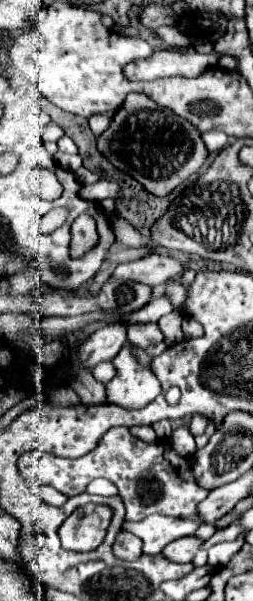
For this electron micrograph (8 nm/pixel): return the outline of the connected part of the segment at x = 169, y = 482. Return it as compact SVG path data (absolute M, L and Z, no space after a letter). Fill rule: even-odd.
M115 427L109 429L97 449L93 449L89 455L83 455L79 459L61 459L51 453L24 453L18 460L18 468L24 479L39 479L43 476L42 485L55 487L57 491L73 497L85 491L89 481L103 477L109 479L117 489L127 509L129 521L145 519L151 513L171 515L171 517L183 517L183 519L195 519L197 517L197 503L209 495L205 487L201 487L197 481L193 481L193 471L189 471L189 459L179 455L169 443L143 443L139 437L133 437L127 427ZM147 481L159 481L161 487L157 487L155 499L143 499L141 487Z

